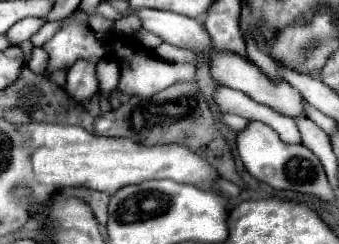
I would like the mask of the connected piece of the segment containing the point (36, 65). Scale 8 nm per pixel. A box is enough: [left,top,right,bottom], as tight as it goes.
[27,48,47,74]

